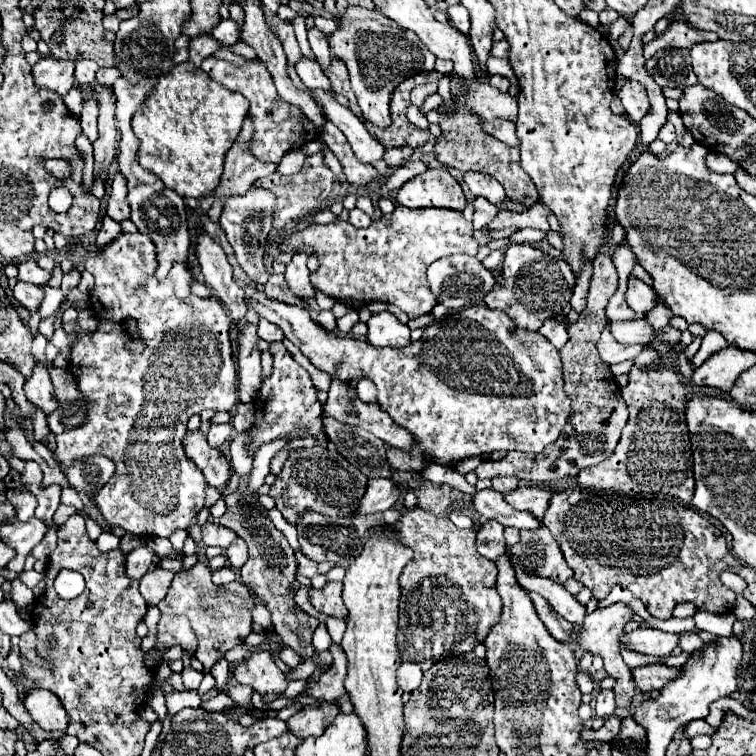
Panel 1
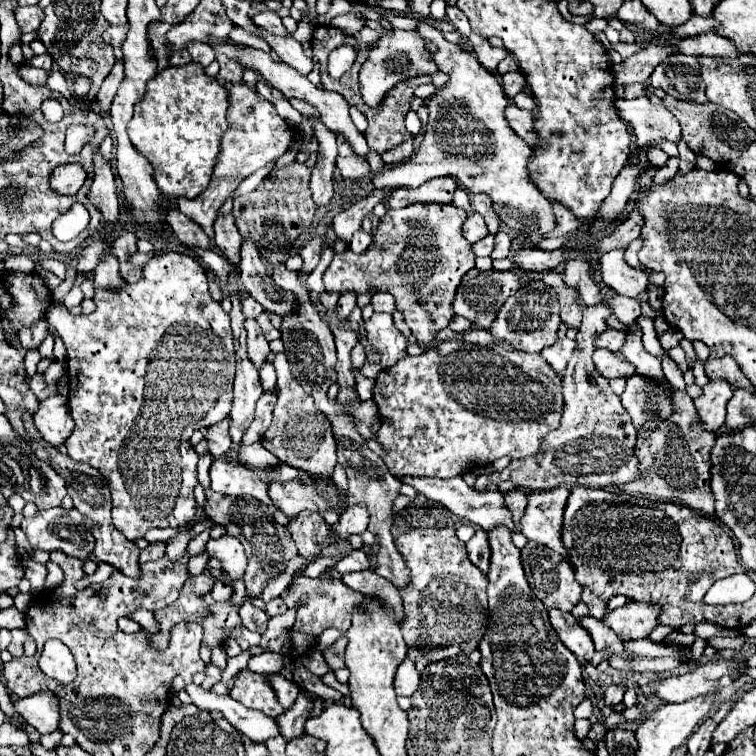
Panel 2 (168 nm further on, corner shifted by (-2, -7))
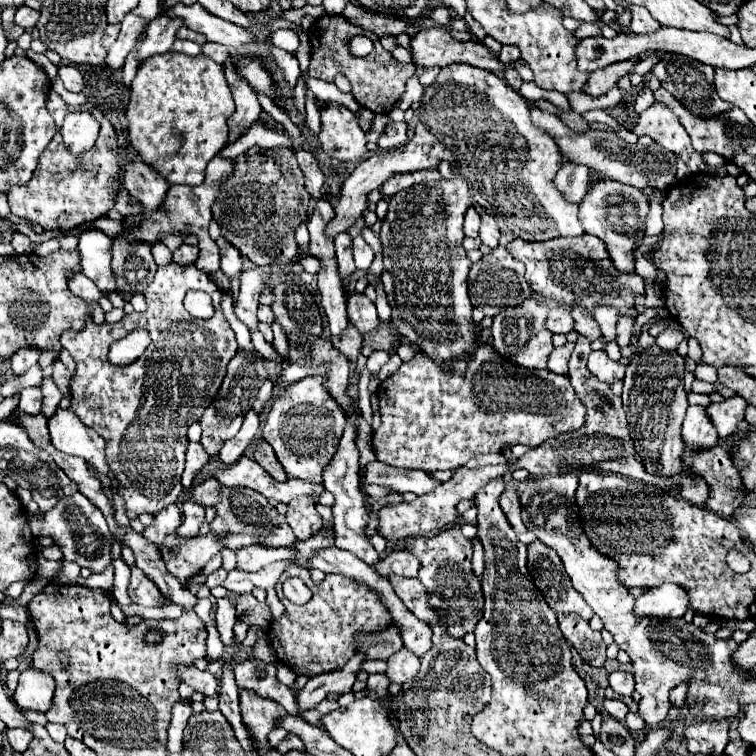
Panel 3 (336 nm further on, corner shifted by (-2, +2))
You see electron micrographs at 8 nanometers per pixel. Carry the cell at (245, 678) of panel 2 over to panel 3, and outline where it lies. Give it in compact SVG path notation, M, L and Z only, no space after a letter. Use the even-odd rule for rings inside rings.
M246 688L240 690L240 710L242 710L242 720L250 728L260 754L264 754L266 748L270 746L268 732L274 728L274 720L278 716L284 716L286 710L278 702Z

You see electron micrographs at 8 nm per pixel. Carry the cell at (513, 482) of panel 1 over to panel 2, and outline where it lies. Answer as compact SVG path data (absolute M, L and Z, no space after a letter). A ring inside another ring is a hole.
M508 491L508 493L504 493L504 499L506 499L504 501L506 507L510 509L510 513L514 517L514 527L516 527L516 531L520 531L520 519L526 509L526 495L522 491Z

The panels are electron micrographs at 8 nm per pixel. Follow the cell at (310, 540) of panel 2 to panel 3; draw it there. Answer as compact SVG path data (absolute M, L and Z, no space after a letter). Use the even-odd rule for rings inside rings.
M306 496L290 500L286 520L298 540L306 540L308 534L314 534L322 526L322 516L316 512L314 502L310 502Z

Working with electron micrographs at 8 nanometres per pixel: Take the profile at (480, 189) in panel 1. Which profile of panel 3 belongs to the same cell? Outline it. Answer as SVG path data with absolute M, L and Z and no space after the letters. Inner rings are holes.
M482 212L480 216L482 216L480 240L482 240L482 244L486 244L486 246L490 246L490 248L496 248L496 246L498 246L498 238L500 238L500 228L498 228L496 220L494 220L490 214Z

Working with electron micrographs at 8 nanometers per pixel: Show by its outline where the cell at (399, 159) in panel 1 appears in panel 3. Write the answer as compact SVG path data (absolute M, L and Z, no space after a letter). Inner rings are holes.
M388 122L384 136L380 136L376 144L380 150L392 150L406 144L406 138L408 138L406 134L408 134L406 122Z

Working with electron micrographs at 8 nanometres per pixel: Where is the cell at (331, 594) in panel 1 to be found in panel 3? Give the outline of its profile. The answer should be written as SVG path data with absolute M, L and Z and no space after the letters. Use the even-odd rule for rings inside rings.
M298 566L288 568L282 580L286 580L288 576L302 578L304 584L312 590L312 600L304 606L288 602L288 598L282 594L282 582L278 580L276 592L286 606L286 612L280 620L272 622L268 636L278 660L290 666L296 674L314 676L320 672L342 668L346 660L354 656L356 632L378 632L390 626L390 614L386 612L386 608L382 608L378 596L374 596L370 588L364 588L364 584L358 584L356 580L350 580L342 574L326 574L326 578L316 584L310 578L310 570Z

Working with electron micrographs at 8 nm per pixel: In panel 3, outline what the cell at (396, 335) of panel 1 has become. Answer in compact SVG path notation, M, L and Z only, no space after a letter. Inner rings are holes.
M356 292L350 294L348 312L350 312L350 322L358 328L358 332L362 336L372 334L380 326L380 318L378 318L376 306L364 294L356 294Z

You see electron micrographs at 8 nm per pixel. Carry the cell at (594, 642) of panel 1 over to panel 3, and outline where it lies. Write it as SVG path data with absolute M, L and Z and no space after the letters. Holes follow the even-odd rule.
M662 584L650 588L642 596L638 596L634 604L634 614L638 618L682 618L686 610L686 592L682 592L682 588L678 588L676 584Z

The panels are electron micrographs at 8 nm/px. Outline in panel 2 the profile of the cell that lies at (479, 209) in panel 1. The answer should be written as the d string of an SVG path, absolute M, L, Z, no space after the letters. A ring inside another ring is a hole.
M470 213L462 225L462 233L470 243L476 243L488 235L488 229L486 229L484 219L478 213Z

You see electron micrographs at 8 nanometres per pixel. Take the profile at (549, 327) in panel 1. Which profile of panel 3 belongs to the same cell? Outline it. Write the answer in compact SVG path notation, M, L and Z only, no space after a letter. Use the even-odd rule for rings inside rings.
M566 342L564 346L560 348L554 348L552 354L548 356L548 368L556 374L566 374L568 372L568 360L570 360L570 354L574 350L574 342Z

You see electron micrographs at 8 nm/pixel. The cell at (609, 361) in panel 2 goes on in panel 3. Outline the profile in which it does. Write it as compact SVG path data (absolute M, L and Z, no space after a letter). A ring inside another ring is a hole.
M596 350L596 352L590 352L588 370L590 370L598 380L602 380L602 382L606 382L606 384L612 384L614 380L624 378L626 364L620 364L620 362L610 360L604 350Z

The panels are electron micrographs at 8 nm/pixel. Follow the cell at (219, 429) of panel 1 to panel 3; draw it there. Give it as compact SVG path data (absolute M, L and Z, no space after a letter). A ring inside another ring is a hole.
M240 350L230 360L226 378L224 378L224 382L220 386L220 392L218 392L216 400L206 408L206 412L200 418L200 426L202 426L202 440L200 440L200 444L204 446L204 450L212 458L218 458L218 452L220 452L222 444L226 440L230 440L238 432L238 428L242 424L242 416L252 408L256 392L258 392L258 388L260 388L260 384L262 384L262 380L266 376L268 376L268 370L262 366L262 362L256 356L252 356L252 354L244 352L244 350Z

